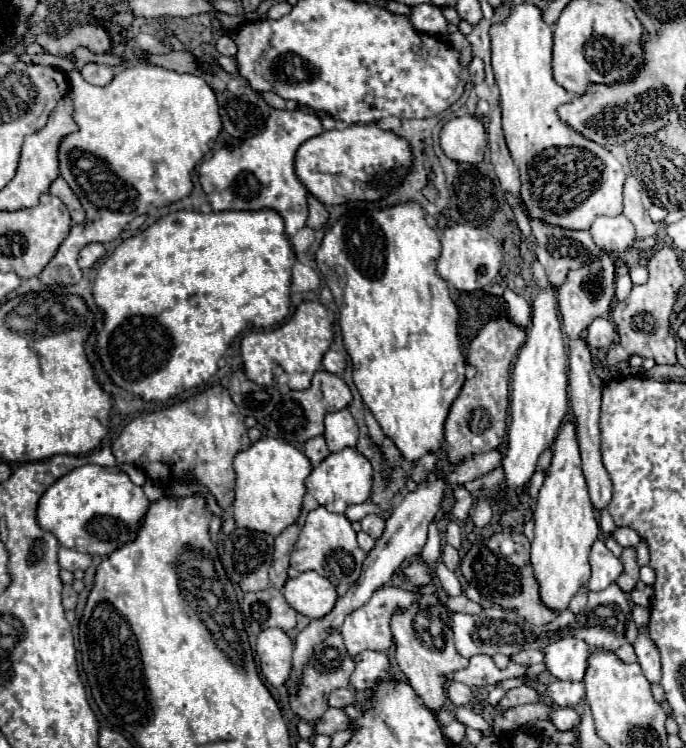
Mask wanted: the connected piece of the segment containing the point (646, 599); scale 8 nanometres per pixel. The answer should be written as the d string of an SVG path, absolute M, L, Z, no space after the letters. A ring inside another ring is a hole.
M645 587L643 591L635 589L635 591L633 591L629 597L631 597L633 605L643 605L643 607L649 607L649 603L651 603L651 597L653 597L653 589L651 589L651 587Z

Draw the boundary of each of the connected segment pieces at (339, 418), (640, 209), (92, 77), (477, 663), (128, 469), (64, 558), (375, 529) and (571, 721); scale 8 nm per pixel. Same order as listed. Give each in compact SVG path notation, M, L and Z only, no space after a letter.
M341 409L335 413L327 413L325 417L325 435L329 451L341 451L345 447L355 447L359 439L359 427L349 413L349 409Z
M631 173L627 175L627 181L625 181L623 199L625 199L623 215L629 217L635 223L635 227L637 227L637 239L655 235L657 225L649 217L649 209L651 209L653 203L649 199L645 187Z
M89 63L89 65L83 67L81 75L83 75L83 79L85 79L87 83L91 83L91 85L101 85L101 87L103 87L103 85L109 85L109 83L113 81L113 77L115 77L115 67Z
M475 655L475 657L471 657L467 669L457 671L453 675L445 675L445 677L451 679L451 681L461 681L461 683L465 683L469 687L483 687L483 685L499 683L501 679L507 679L507 677L527 675L527 671L529 671L529 665L515 663L515 661L511 661L507 669L500 670L496 667L491 657Z
M122 464L120 465L122 471L125 471L131 479L131 481L138 485L143 486L146 483L145 475L142 471L139 471L135 466L131 464Z
M61 547L59 549L59 565L61 565L61 569L67 569L67 571L77 571L77 569L85 571L91 565L91 555Z
M367 515L363 521L361 521L361 527L367 535L371 535L373 539L381 539L383 533L385 533L385 519L377 517L377 515Z
M559 707L551 715L551 721L555 723L557 729L575 729L579 727L579 713L571 707Z

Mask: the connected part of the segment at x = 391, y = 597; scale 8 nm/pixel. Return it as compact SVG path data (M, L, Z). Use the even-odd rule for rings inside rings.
M381 587L373 593L373 597L361 605L359 609L351 611L343 625L341 625L341 635L345 639L345 647L347 651L355 657L367 649L371 651L387 651L389 647L395 645L395 639L393 639L393 633L391 633L391 619L395 613L401 613L401 611L407 611L413 603L419 601L419 593L411 593L411 591L403 591L403 589L397 589L397 587Z

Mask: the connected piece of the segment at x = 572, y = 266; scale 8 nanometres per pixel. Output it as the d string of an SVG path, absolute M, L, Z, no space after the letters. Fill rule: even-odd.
M531 221L531 227L533 227L533 233L535 233L537 241L539 241L539 245L537 245L537 259L545 267L547 277L549 277L553 287L561 287L571 271L597 261L601 257L601 253L603 253L603 249L593 241L589 231L555 229L555 227L543 225L541 221Z

